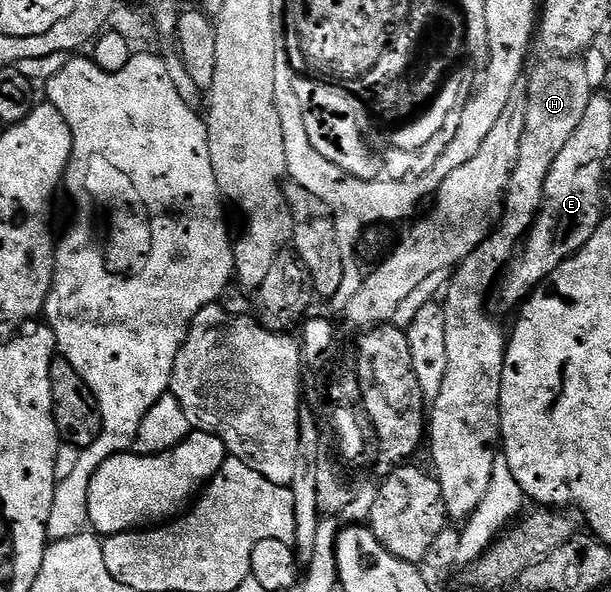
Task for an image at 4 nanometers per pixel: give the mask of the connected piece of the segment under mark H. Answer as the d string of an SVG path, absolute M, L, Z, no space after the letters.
M547 57L544 60L544 63L539 63L532 69L531 76L529 76L529 71L525 79L527 103L525 102L523 113L519 156L515 161L514 169L511 170L511 179L507 182L505 198L501 203L501 214L498 216L499 228L496 231L494 228L487 238L481 241L481 245L477 245L476 251L469 253L469 257L462 259L454 268L441 299L441 306L445 313L447 368L439 391L433 397L432 403L435 404L432 407L430 404L429 407L429 443L431 439L431 459L435 462L433 474L439 480L443 490L447 518L451 521L455 519L466 521L477 509L477 505L481 505L491 484L493 469L497 466L497 448L501 443L499 402L501 401L501 373L505 365L508 336L505 334L505 327L503 331L502 325L493 316L487 315L487 294L490 293L494 283L496 286L497 280L504 274L505 268L515 258L521 244L526 240L528 232L535 223L535 216L538 215L539 208L543 204L545 177L557 153L561 153L561 145L565 145L565 141L569 141L569 137L573 135L573 129L577 129L577 124L585 113L585 105L589 103L593 94L592 76L587 75L584 64L578 58Z

